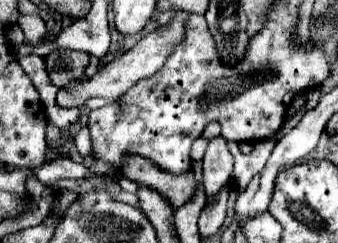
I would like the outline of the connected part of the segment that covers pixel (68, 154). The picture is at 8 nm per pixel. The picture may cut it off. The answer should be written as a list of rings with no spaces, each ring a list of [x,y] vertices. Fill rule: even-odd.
[[[62,133],[58,143],[48,143],[48,159],[44,163],[54,161],[56,157],[66,157],[66,159],[78,163],[78,165],[84,165],[84,157],[78,153],[74,139],[70,135],[66,135],[66,133]]]

